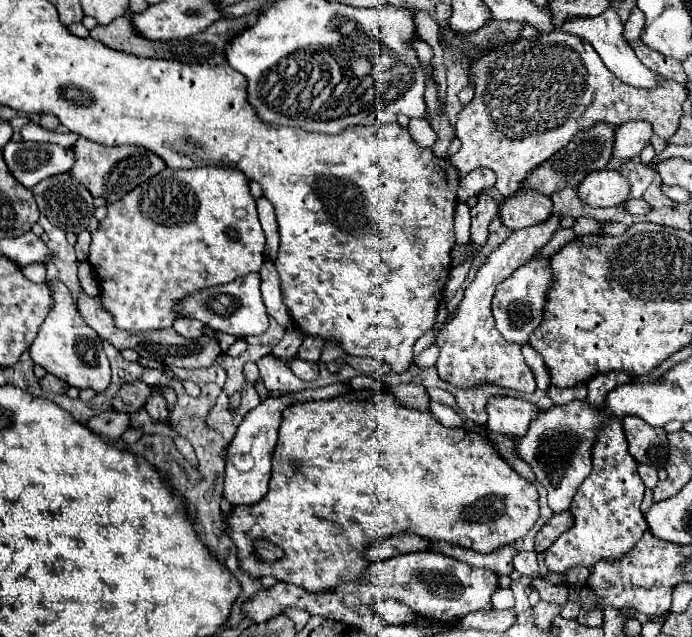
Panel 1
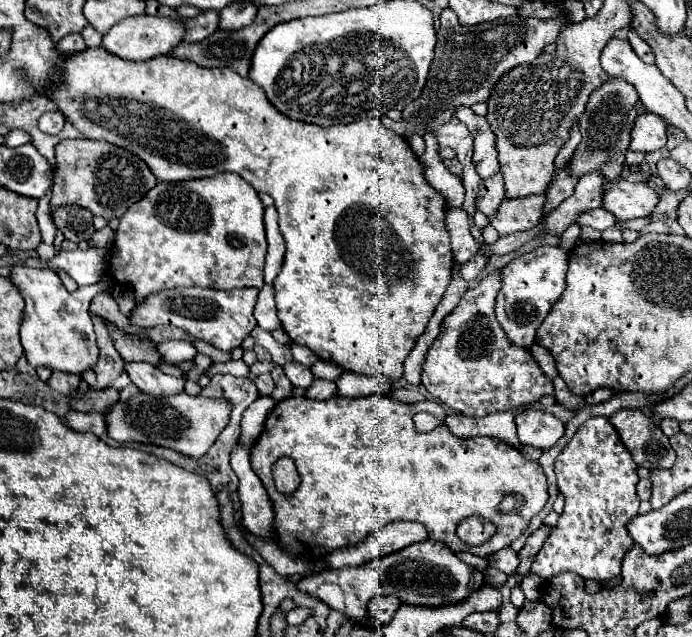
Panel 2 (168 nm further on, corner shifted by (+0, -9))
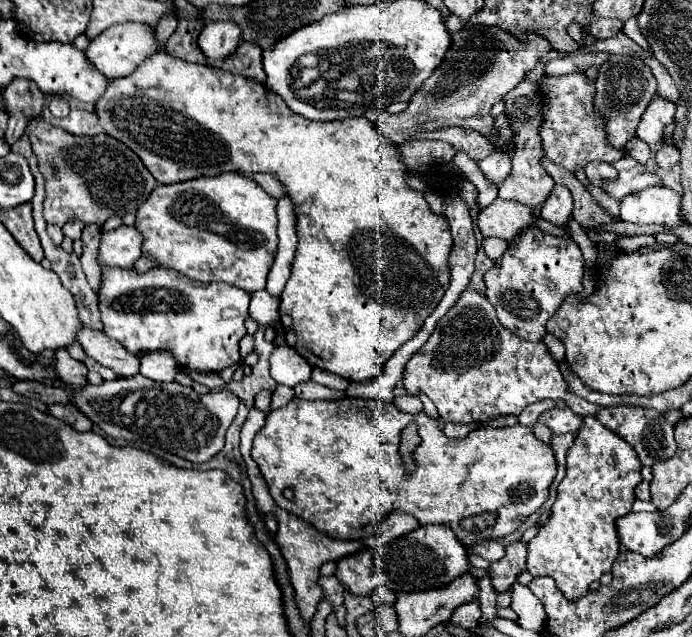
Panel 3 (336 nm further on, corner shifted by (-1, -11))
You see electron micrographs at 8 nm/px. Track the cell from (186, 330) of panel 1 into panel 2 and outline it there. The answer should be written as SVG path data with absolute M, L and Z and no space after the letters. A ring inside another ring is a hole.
M168 340L156 346L158 352L164 356L166 362L182 362L182 360L192 360L198 350L194 348L192 340Z

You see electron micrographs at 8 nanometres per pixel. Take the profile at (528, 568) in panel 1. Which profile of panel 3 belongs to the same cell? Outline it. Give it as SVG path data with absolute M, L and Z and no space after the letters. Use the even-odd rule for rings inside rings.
M483 540L483 542L467 546L467 552L477 554L477 556L489 560L489 562L495 562L495 560L501 560L501 556L505 554L505 548L497 540Z

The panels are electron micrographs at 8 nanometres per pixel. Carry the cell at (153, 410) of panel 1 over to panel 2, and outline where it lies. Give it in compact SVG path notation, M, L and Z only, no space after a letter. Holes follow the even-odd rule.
M130 362L126 364L126 374L130 380L144 392L152 396L176 396L184 392L184 380L162 374L156 366L146 362Z

